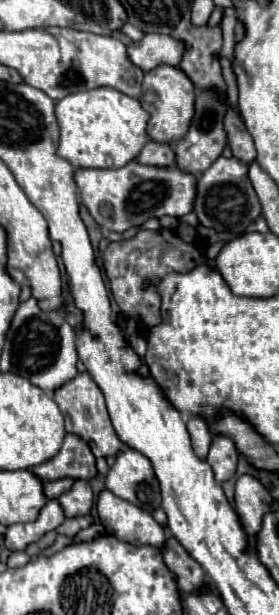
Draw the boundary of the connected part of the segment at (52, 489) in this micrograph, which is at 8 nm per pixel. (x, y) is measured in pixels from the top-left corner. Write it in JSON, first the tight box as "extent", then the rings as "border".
{"extent":[44,478,74,498],"border":[[[60,478],[60,480],[54,480],[54,482],[44,482],[44,492],[48,498],[58,498],[62,492],[70,490],[70,486],[74,484],[72,478]]]}

